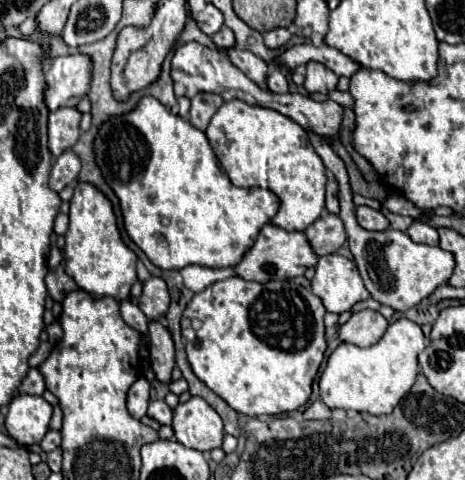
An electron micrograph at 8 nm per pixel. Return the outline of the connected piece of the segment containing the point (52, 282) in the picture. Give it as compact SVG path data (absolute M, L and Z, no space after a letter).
M51 248L51 254L49 254L49 274L45 278L45 284L49 288L49 294L53 296L53 300L61 302L63 296L71 290L77 290L77 284L71 276L65 274L65 264L63 264L63 254L61 250L57 248Z

